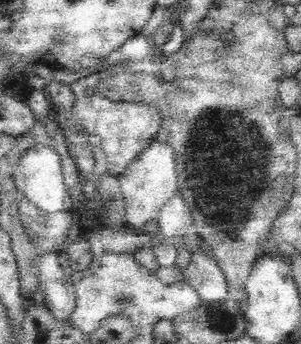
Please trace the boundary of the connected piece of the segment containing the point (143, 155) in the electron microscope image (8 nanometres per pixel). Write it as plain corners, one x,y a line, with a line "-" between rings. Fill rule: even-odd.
154,139
117,177
123,192
125,223
132,229
140,232
148,221
157,220
167,199
178,195
179,178
174,157
168,143
158,143

